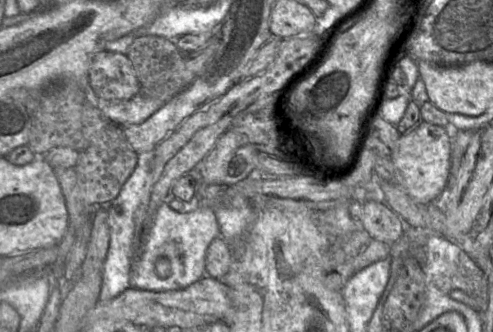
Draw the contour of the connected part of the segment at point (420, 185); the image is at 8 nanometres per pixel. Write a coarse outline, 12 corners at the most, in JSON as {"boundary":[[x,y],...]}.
{"boundary":[[424,121],[396,142],[398,184],[435,202],[450,177],[450,137]]}

